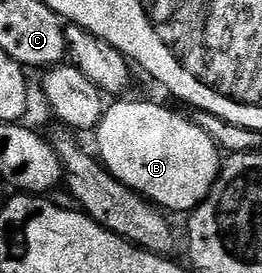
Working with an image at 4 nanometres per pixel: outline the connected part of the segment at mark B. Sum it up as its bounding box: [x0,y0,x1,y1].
[96,98,220,214]

